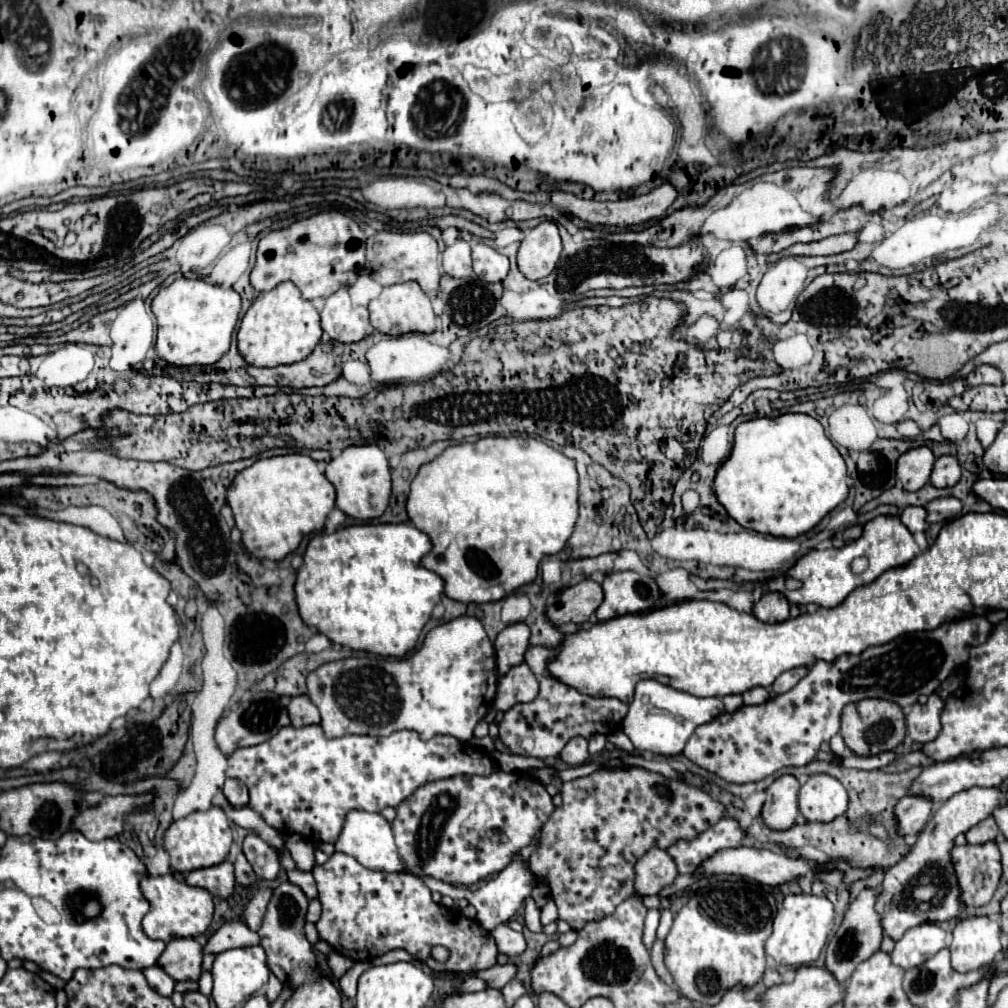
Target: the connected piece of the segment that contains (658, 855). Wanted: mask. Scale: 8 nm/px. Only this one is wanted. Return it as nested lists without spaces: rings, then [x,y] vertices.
[[[652,848],[636,864],[636,894],[658,894],[664,886],[670,886],[676,876],[674,858],[662,848]]]

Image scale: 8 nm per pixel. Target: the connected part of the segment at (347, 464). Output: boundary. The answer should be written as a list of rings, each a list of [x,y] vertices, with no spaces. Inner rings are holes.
[[[376,444],[348,446],[340,456],[332,458],[326,466],[326,478],[336,488],[336,506],[356,520],[374,520],[380,518],[390,500],[390,466],[386,454]]]

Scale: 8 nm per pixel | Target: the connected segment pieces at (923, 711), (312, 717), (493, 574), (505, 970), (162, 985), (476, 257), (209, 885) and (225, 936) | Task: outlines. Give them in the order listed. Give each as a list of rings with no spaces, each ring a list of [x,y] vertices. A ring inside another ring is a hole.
[[[936,692],[928,696],[928,702],[924,706],[914,704],[912,712],[906,716],[908,734],[912,736],[914,742],[926,744],[938,736],[942,708],[944,708],[944,700]]]
[[[296,696],[288,704],[288,716],[292,720],[292,726],[308,726],[308,724],[320,724],[320,712],[310,702],[308,696]]]
[[[486,436],[480,438],[478,442],[474,444],[458,444],[448,446],[438,458],[434,458],[432,462],[424,464],[416,478],[412,480],[412,486],[410,486],[410,494],[408,494],[408,516],[410,516],[410,522],[420,528],[422,532],[426,532],[432,540],[432,550],[430,554],[426,554],[422,558],[422,566],[440,574],[446,582],[444,586],[444,592],[448,598],[452,600],[458,600],[458,602],[474,602],[474,604],[484,604],[484,602],[496,602],[496,600],[502,600],[506,598],[508,594],[512,594],[516,588],[524,586],[524,584],[530,584],[536,574],[538,574],[538,564],[544,556],[552,556],[552,554],[558,554],[564,544],[568,542],[572,530],[574,530],[574,524],[576,524],[576,518],[578,518],[578,474],[576,474],[576,466],[572,462],[572,458],[564,456],[560,450],[548,446],[543,438],[538,436]]]
[[[512,962],[504,964],[504,966],[496,964],[496,966],[492,966],[492,968],[482,972],[482,980],[486,980],[486,984],[490,988],[498,988],[500,990],[506,982],[510,982],[514,978],[514,974],[516,974],[516,966]]]
[[[154,964],[154,966],[150,966],[148,970],[142,970],[142,972],[144,972],[148,984],[150,984],[158,994],[162,994],[162,996],[172,996],[176,982],[174,982],[158,964]]]
[[[484,242],[472,248],[472,260],[476,276],[486,282],[502,282],[510,270],[508,258]]]
[[[224,860],[222,864],[210,866],[210,868],[200,868],[192,870],[186,874],[186,884],[198,886],[208,890],[214,896],[228,898],[234,892],[234,866],[230,860]]]
[[[230,922],[212,934],[208,944],[204,946],[204,952],[220,954],[220,952],[230,950],[230,948],[254,946],[258,942],[260,942],[260,936],[256,932],[252,932],[244,922]]]

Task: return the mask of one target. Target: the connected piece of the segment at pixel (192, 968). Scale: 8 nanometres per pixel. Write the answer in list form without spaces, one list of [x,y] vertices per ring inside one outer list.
[[[174,938],[158,958],[158,964],[176,982],[198,982],[202,974],[202,946],[194,938]]]

